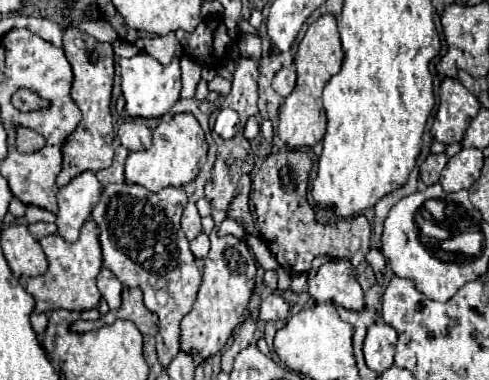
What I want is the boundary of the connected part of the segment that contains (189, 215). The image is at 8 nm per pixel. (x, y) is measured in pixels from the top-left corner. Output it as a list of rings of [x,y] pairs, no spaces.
[[[193,201],[187,203],[185,211],[183,211],[183,217],[181,217],[181,227],[183,227],[183,233],[187,235],[187,239],[195,239],[199,233],[201,233],[201,217],[197,213],[197,207]]]

